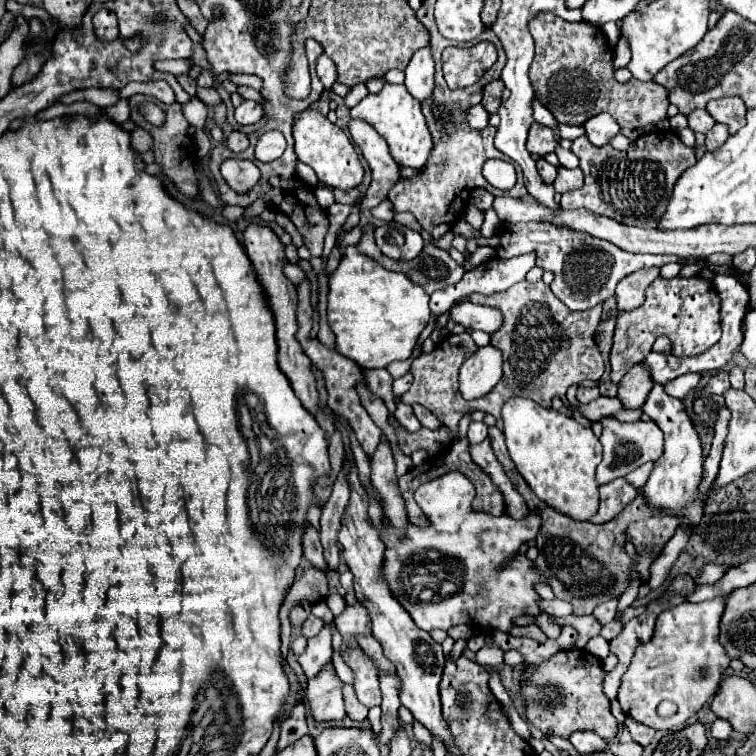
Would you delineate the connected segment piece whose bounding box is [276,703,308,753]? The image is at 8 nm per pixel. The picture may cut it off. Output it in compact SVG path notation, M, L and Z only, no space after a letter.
M296 703L290 713L282 719L280 723L280 739L278 739L278 747L276 753L282 751L284 747L292 745L292 741L302 739L308 733L306 727L306 705L304 703Z

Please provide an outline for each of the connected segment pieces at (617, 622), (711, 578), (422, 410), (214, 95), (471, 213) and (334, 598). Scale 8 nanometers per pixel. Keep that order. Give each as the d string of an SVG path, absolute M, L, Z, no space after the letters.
M612 619L608 625L604 625L602 627L602 637L604 639L608 639L608 641L612 641L614 637L618 637L620 635L620 631L622 631L622 621L620 619Z
M713 563L706 564L699 571L695 583L696 585L714 584L725 574L725 572L726 571L721 566Z
M412 405L412 409L414 409L416 419L422 423L422 427L426 427L426 429L440 429L440 421L438 421L426 407L422 407L422 405Z
M198 87L198 97L200 97L206 105L218 105L218 103L222 101L216 89L202 89L202 87Z
M468 205L466 207L466 213L464 213L464 219L474 227L474 229L482 229L482 223L484 223L484 213L480 209L476 209L474 205Z
M334 593L334 595L330 595L330 597L326 599L326 605L330 607L330 611L332 611L334 615L340 615L340 613L344 611L344 607L346 607L346 601L344 601L342 595Z

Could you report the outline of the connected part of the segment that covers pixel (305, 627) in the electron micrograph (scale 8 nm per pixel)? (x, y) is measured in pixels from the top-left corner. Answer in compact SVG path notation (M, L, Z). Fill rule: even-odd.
M310 615L304 623L302 623L302 635L306 637L306 639L310 639L310 637L314 637L314 635L318 635L320 633L320 629L324 627L324 623L322 623L322 619L318 619L318 617L314 617L314 615Z

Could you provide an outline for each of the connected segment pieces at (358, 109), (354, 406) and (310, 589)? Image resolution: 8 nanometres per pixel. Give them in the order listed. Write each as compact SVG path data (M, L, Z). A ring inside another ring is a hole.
M384 83L380 93L364 97L354 109L350 109L350 115L354 119L368 121L386 139L392 159L398 165L412 167L412 169L422 169L426 165L432 151L432 135L426 127L426 119L420 111L420 103L412 99L412 95L406 91L404 85Z
M308 279L304 283L300 283L298 287L298 343L302 345L304 353L308 355L310 363L322 371L324 381L326 381L326 391L328 391L328 407L334 411L334 415L342 417L348 421L348 425L352 427L352 431L356 433L356 439L360 441L360 447L364 449L364 453L368 455L368 459L372 459L372 451L376 451L378 443L380 443L380 435L382 431L374 425L374 421L370 419L370 415L366 413L366 409L360 403L360 395L356 391L356 383L364 381L362 377L362 369L352 363L350 359L338 355L336 351L324 347L318 339L310 339L310 329L312 329L312 305L310 305L310 283Z
M302 559L300 567L296 569L296 579L292 583L292 589L286 597L286 603L280 607L279 618L281 623L281 652L284 660L291 644L292 625L289 619L289 612L298 599L306 597L310 603L322 601L328 593L328 581L326 581L326 573L318 567L312 567L312 563L308 563L306 559Z

